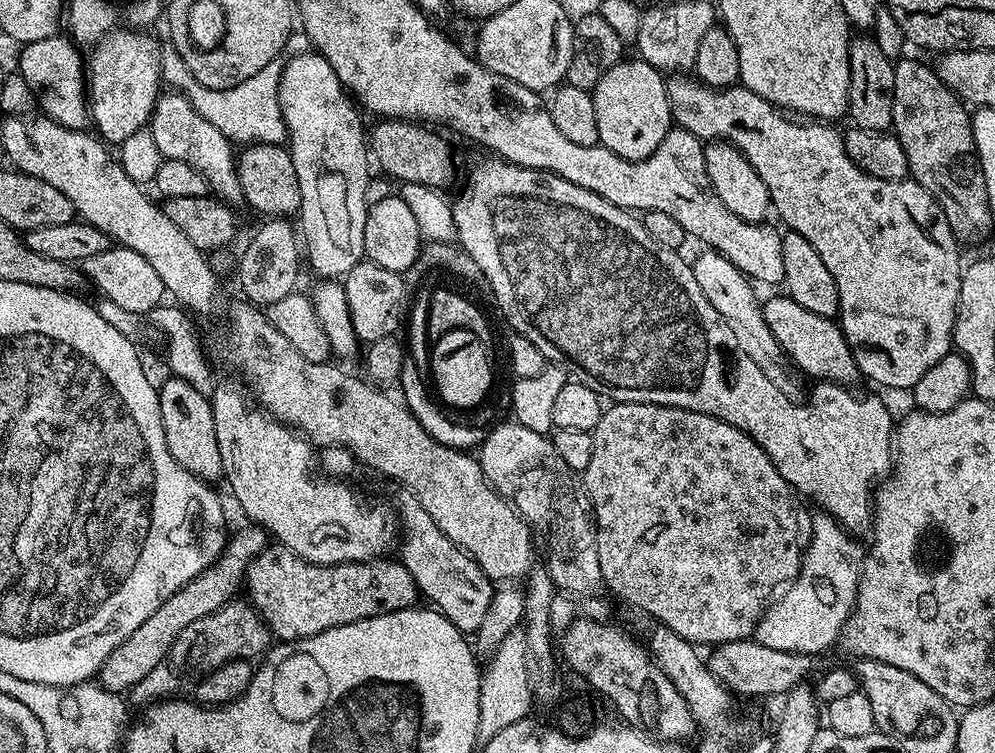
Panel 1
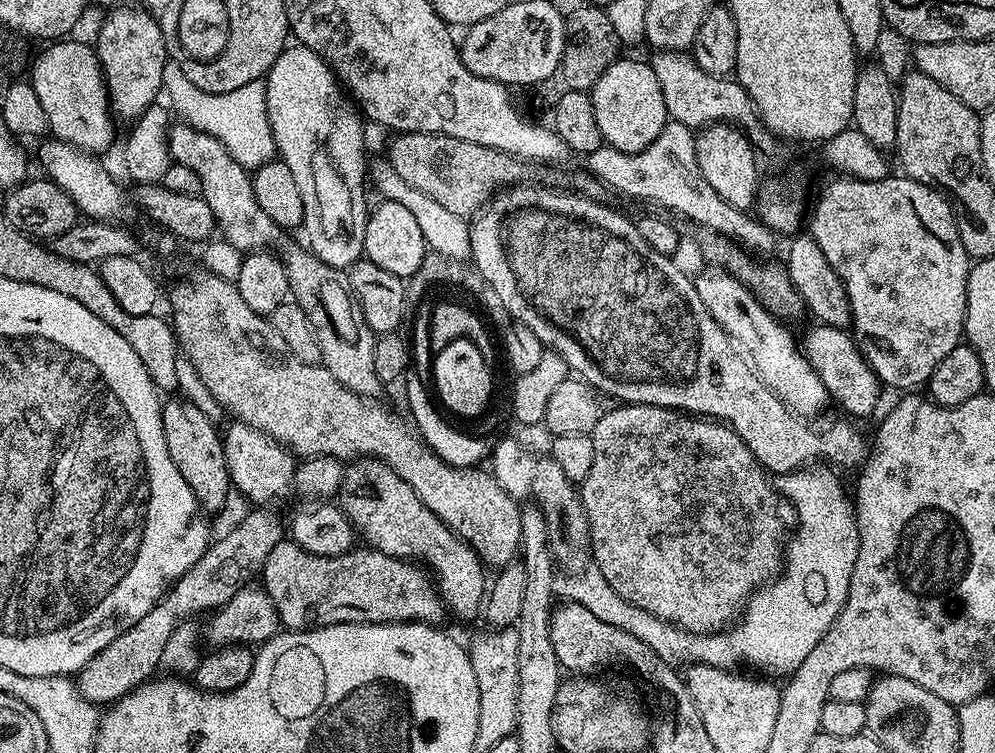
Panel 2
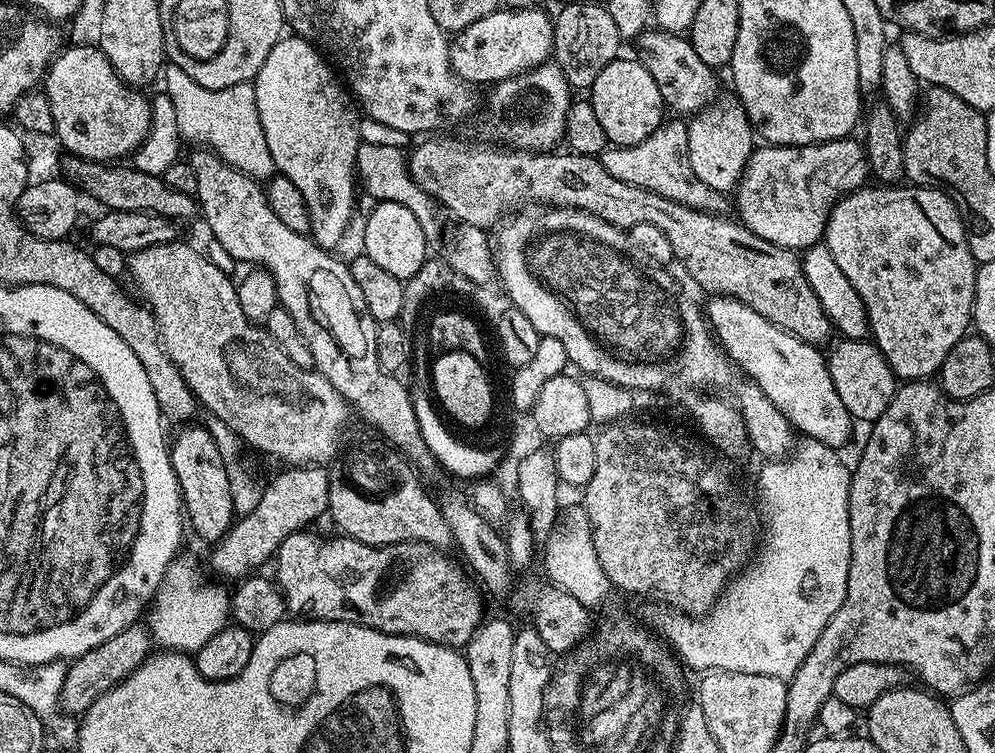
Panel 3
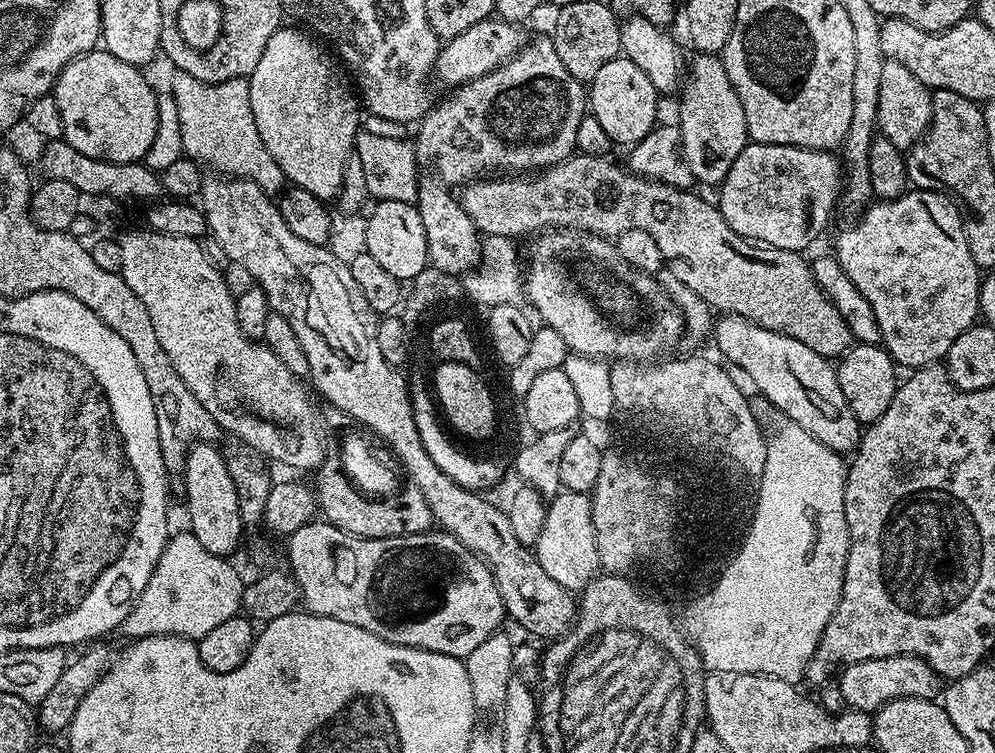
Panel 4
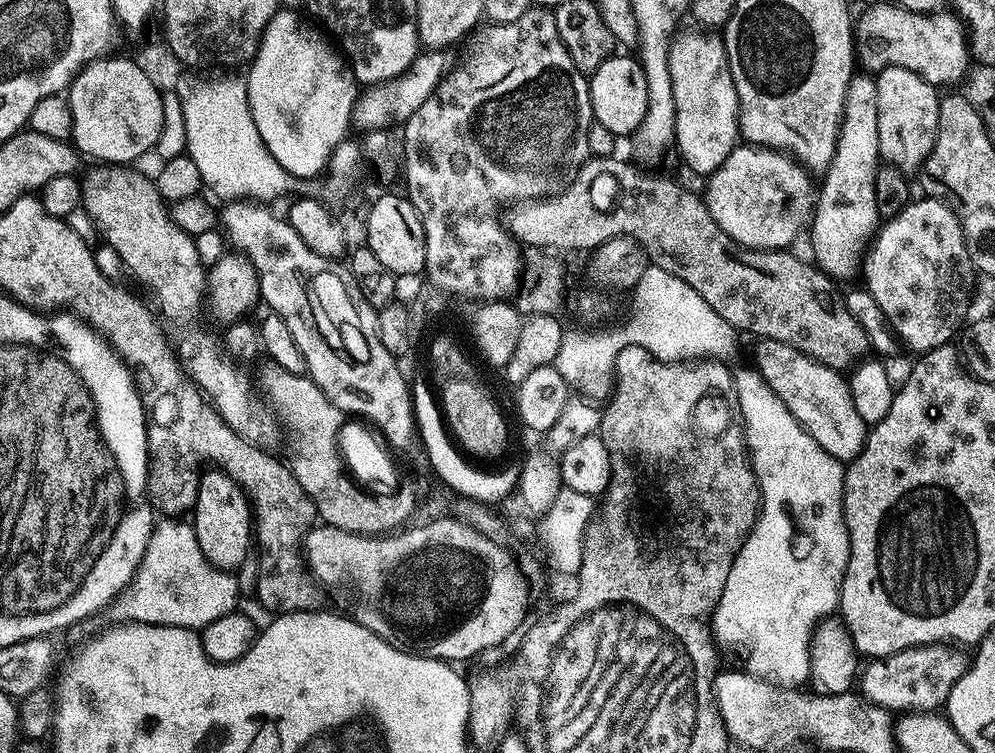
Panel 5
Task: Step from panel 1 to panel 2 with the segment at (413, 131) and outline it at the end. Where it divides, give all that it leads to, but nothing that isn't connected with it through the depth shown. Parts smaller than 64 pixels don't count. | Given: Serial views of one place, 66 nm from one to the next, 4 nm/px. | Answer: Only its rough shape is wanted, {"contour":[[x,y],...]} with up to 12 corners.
{"contour":[[437,132],[393,135],[388,164],[465,218],[533,165]]}

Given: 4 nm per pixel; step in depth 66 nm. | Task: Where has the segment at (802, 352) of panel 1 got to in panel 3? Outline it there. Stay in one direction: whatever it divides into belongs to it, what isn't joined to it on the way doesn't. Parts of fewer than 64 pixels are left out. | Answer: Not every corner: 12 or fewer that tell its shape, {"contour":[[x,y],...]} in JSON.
{"contour":[[839,339],[826,359],[855,421],[873,424],[898,381],[868,340]]}

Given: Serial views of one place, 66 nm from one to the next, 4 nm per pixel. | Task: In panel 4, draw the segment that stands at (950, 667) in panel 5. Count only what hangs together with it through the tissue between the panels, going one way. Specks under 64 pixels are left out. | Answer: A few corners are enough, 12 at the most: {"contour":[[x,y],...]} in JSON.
{"contour":[[917,656],[843,669],[840,699],[875,714],[889,700],[935,701],[942,677]]}

